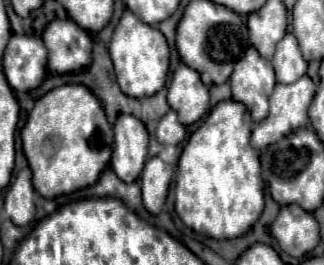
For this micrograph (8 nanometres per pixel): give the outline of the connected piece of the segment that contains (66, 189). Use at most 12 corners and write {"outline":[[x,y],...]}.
{"outline":[[83,84],[41,96],[21,130],[43,198],[87,188],[113,130]]}

